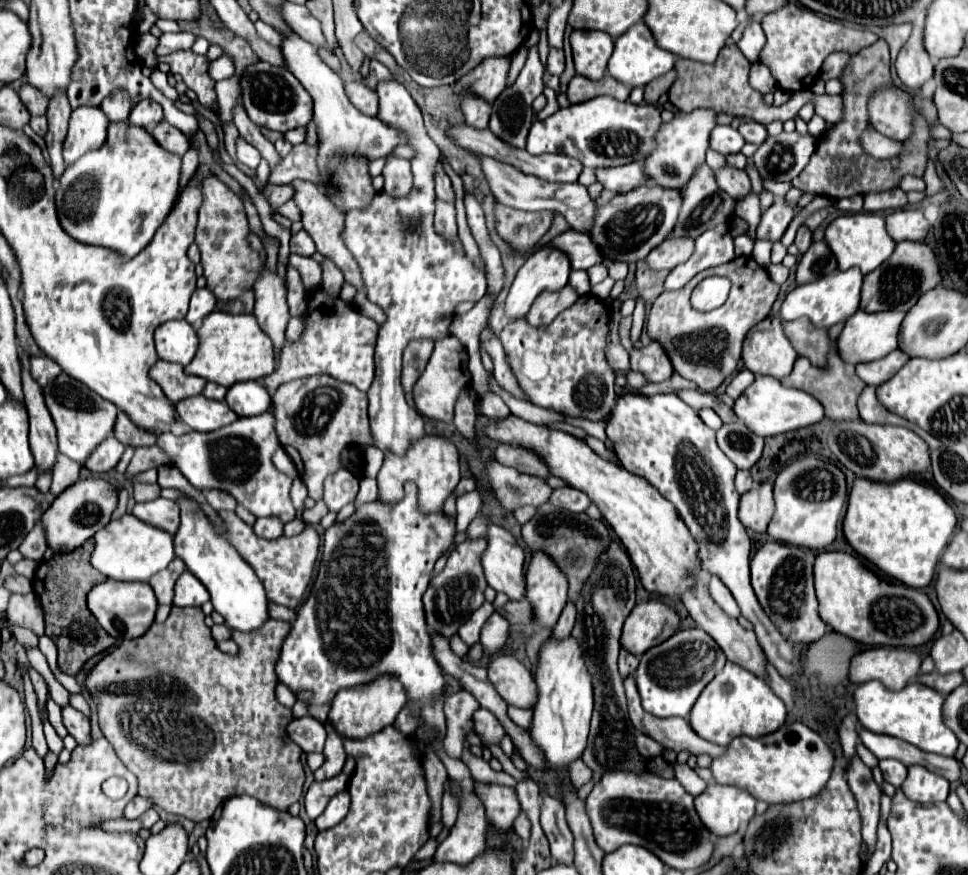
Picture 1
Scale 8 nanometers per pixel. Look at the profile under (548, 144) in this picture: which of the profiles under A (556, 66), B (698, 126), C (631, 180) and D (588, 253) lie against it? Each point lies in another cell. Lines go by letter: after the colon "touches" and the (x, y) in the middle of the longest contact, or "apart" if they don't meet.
A: apart
B: touches (653, 142)
C: touches (618, 165)
D: apart

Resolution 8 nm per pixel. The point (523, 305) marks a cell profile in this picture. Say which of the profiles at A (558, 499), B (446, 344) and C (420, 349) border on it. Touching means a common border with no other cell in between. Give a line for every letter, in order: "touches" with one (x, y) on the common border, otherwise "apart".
A: apart
B: apart
C: apart

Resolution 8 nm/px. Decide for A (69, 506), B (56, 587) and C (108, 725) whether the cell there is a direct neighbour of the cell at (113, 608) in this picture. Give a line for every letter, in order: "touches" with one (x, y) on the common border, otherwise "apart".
A: apart
B: touches (94, 616)
C: touches (138, 636)

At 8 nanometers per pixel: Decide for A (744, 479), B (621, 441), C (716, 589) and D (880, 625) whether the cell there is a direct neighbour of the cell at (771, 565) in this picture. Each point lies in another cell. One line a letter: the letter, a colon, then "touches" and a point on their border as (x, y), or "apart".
A: apart
B: touches (764, 609)
C: apart
D: touches (816, 594)

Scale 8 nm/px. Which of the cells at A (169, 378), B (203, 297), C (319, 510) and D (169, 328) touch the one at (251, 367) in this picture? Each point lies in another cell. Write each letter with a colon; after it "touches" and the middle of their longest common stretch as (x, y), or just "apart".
A: touches (194, 374)
B: touches (204, 317)
C: apart
D: touches (198, 350)

